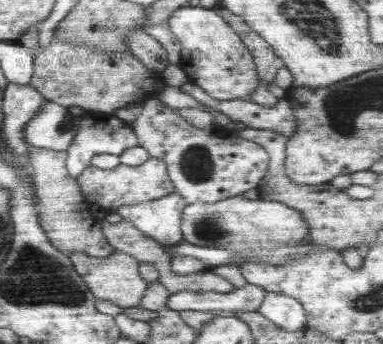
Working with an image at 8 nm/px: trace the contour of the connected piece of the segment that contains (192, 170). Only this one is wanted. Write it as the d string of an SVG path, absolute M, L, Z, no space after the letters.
M147 99L135 121L130 124L137 136L138 145L147 150L151 158L163 161L170 181L188 204L195 202L215 203L243 192L256 189L268 171L269 155L261 145L239 137L233 129L213 125L209 128L198 128L183 119L174 109L163 105L160 100Z

